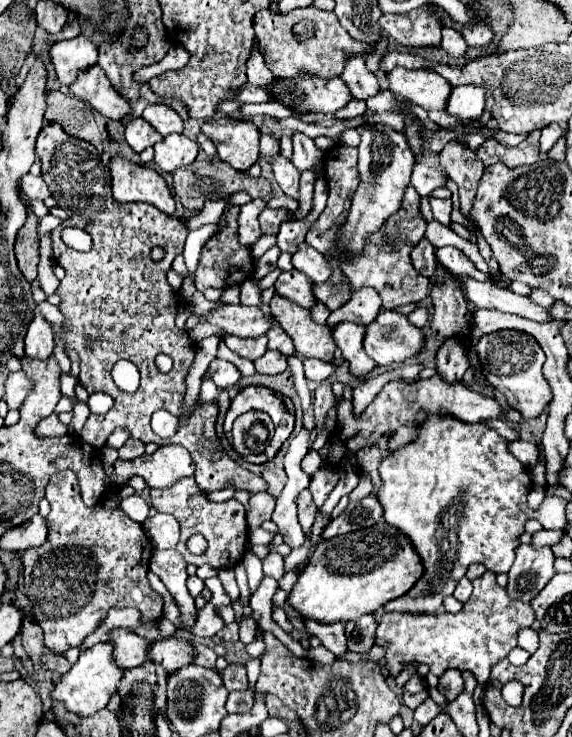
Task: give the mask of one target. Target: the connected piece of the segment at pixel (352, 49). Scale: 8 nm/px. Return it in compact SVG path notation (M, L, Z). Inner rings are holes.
M313 6L295 8L293 12L287 12L287 14L275 12L273 8L259 10L253 18L253 26L255 26L255 36L259 38L259 44L261 44L261 54L265 58L265 64L279 78L293 78L301 72L317 74L323 78L333 78L333 76L339 76L343 72L345 58L355 56L359 52L361 54L371 52L369 44L361 44L361 42L353 40L345 32L345 28L341 28L341 24L339 24L337 16L333 16L333 12L325 12L325 10L319 10ZM301 20L313 20L315 22L315 38L309 42L297 42L293 38L291 28Z

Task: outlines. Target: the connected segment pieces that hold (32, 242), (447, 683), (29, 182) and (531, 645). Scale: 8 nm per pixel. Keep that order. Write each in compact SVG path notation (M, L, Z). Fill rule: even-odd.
M29 212L27 222L25 222L25 226L21 228L21 232L17 234L17 240L15 240L17 264L19 264L19 270L23 272L23 276L29 282L35 280L35 276L37 276L37 262L39 262L37 224L39 224L39 218Z
M449 670L439 678L439 692L443 692L449 700L455 700L457 692L463 690L463 676L457 670Z
M25 174L21 178L21 190L25 192L25 198L37 198L37 200L45 200L47 196L51 196L47 184L43 182L43 178L33 176L33 174Z
M531 628L521 630L521 632L519 632L519 646L521 646L523 650L527 650L529 654L533 654L533 652L539 648L539 636L537 636L537 632L531 630Z

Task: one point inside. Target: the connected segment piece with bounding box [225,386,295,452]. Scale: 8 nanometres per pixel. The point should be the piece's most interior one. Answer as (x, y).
(253, 397)

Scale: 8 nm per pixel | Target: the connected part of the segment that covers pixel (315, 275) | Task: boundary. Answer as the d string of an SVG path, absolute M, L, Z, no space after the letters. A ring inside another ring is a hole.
M303 242L299 250L293 254L293 268L305 272L315 284L323 284L331 276L331 268L313 246Z

